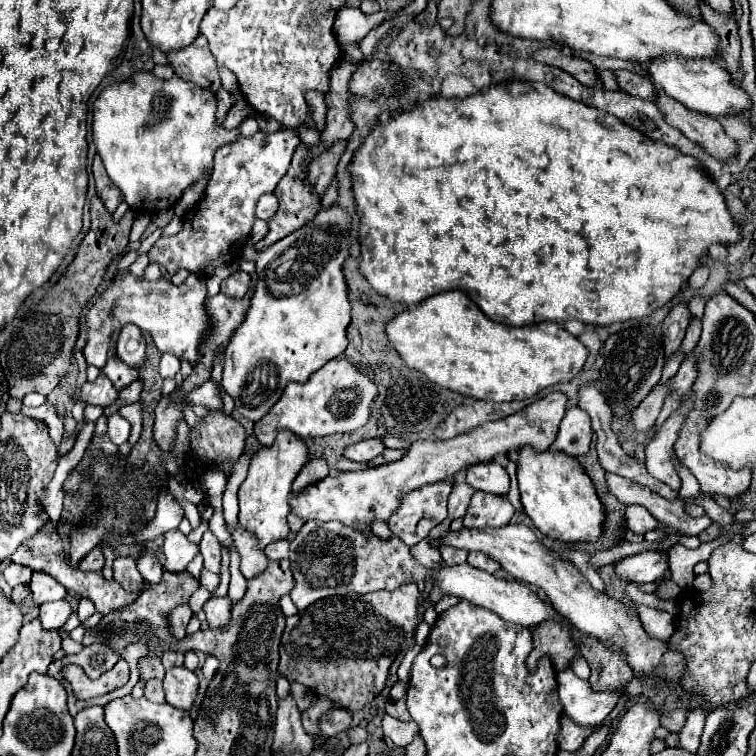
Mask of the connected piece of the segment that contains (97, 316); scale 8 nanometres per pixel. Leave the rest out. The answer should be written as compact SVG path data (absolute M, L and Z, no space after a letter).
M128 269L120 271L86 313L86 363L102 369L108 361L108 353L114 349L112 335L122 331L128 323L136 325L142 333L152 333L154 343L162 353L174 353L176 357L186 357L194 363L198 359L202 337L208 329L204 299L206 280L200 275L191 273L183 284L172 285L166 277L148 281L136 277Z

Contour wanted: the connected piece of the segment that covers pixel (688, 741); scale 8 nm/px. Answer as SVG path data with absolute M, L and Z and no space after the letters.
M694 709L690 711L686 725L680 731L680 745L686 751L696 751L700 747L700 735L704 731L704 721L706 721L708 709Z

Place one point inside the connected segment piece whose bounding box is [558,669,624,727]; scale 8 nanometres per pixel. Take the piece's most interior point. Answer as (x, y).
(586, 707)

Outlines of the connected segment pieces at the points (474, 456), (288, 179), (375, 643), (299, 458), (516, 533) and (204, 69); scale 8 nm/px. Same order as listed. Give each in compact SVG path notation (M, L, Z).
M552 391L550 395L530 403L528 407L524 407L522 411L506 419L484 423L482 427L476 427L474 431L458 435L454 439L414 441L408 453L400 461L372 467L366 471L348 471L348 473L328 475L316 485L310 485L300 495L292 495L290 499L292 511L300 515L304 521L338 519L344 525L362 525L368 531L372 519L386 521L396 511L400 497L404 497L412 489L418 489L428 483L444 481L446 477L458 471L466 471L474 463L492 461L496 455L508 455L526 445L534 447L536 451L550 449L552 441L556 439L560 419L564 417L566 403L568 403L568 397L562 391Z
M300 143L300 147L296 149L296 153L294 153L294 157L292 157L292 165L290 165L288 173L284 175L284 179L280 181L280 185L278 185L276 191L274 191L274 193L278 195L278 199L280 199L280 209L278 209L276 217L274 217L272 221L268 221L270 231L268 231L268 235L264 237L264 241L260 241L260 243L256 245L258 249L268 247L268 245L280 241L282 237L290 235L292 231L298 231L300 227L304 227L304 223L308 223L308 221L318 213L318 209L320 209L320 199L308 189L306 175L302 173L302 165L304 165L306 155L308 155L308 147L306 147L304 143Z
M408 583L398 587L396 591L374 591L368 595L334 595L320 599L312 603L306 611L296 613L286 619L282 643L280 643L280 673L284 673L288 679L294 679L302 685L306 685L310 691L318 695L326 695L332 701L338 701L344 709L344 721L340 715L342 709L328 713L322 717L320 727L326 739L346 731L350 727L350 717L354 711L364 709L364 705L372 703L374 697L384 689L388 669L396 655L402 649L408 649L414 637L414 631L418 627L418 587L416 583Z
M280 431L280 435L276 437L276 443L272 447L264 447L262 451L258 451L250 461L248 477L238 491L240 525L252 533L260 549L264 549L268 543L288 537L290 527L288 527L286 515L290 511L290 505L288 505L290 487L306 461L308 457L306 457L304 441L296 439L296 435L292 435L290 431Z
M508 523L500 529L488 529L488 531L476 531L462 527L460 531L448 529L442 537L444 545L466 549L466 551L480 551L488 557L492 557L504 571L508 571L512 577L524 583L532 583L548 595L548 601L552 607L564 615L574 627L578 627L582 633L588 633L596 639L600 639L604 645L614 649L626 651L626 661L632 667L634 673L648 675L652 671L658 671L666 679L680 679L684 673L684 659L680 653L674 653L668 649L668 643L650 639L646 631L640 625L638 613L624 607L614 597L608 597L606 593L600 593L592 589L592 585L582 577L582 573L570 563L560 559L556 553L548 551L532 529L528 529L524 523Z
M198 35L194 39L194 43L190 43L188 47L170 51L168 63L174 67L178 77L192 81L200 87L206 87L214 93L220 89L216 59L212 59L212 51L210 51L204 35Z

